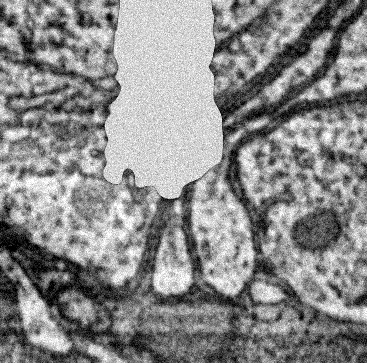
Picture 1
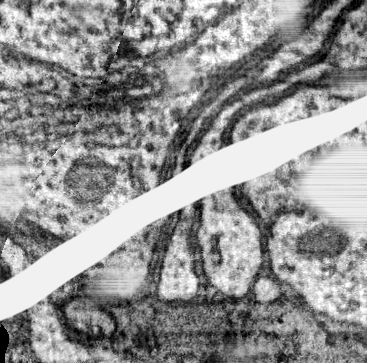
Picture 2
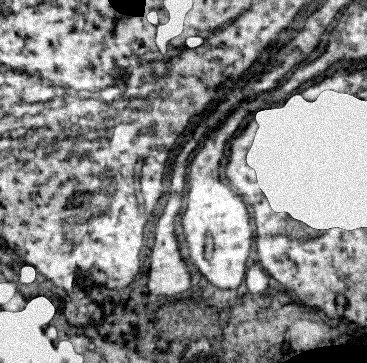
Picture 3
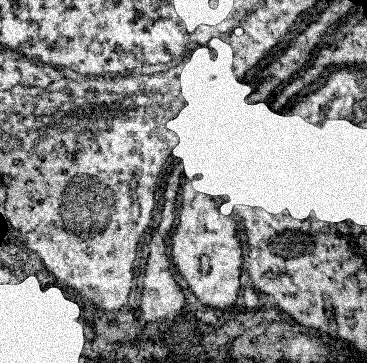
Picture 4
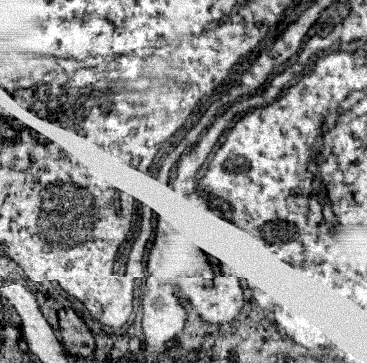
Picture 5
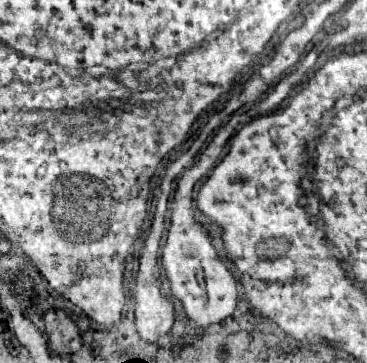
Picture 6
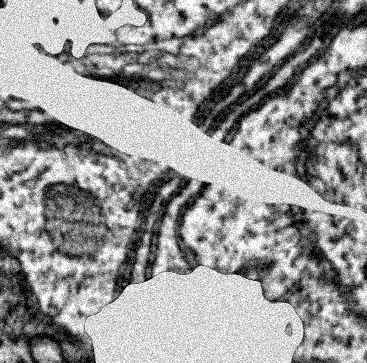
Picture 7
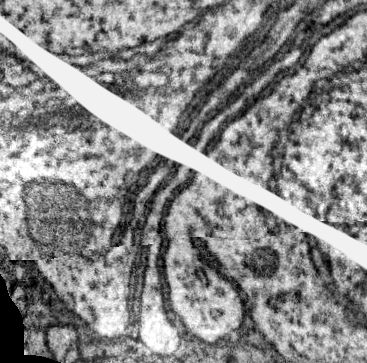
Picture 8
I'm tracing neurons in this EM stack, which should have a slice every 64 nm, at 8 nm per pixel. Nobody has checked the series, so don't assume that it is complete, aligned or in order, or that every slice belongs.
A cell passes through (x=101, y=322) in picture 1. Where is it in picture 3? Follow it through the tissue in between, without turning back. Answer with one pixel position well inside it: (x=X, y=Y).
(x=78, y=310)

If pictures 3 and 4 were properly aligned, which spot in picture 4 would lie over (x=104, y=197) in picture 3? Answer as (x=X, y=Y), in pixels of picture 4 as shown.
(x=101, y=212)

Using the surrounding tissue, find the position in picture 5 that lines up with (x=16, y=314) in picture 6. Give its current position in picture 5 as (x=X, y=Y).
(x=27, y=315)

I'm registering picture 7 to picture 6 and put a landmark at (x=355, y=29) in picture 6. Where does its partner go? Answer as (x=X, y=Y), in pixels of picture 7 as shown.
(x=362, y=12)

